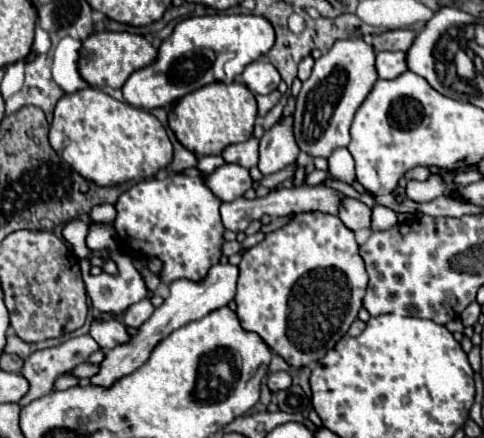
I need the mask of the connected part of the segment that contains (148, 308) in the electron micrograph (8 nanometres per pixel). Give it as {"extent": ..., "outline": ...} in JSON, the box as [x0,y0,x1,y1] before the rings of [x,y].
{"extent":[123,298,155,328],"outline":[[[145,298],[145,300],[141,300],[141,302],[133,304],[133,306],[123,314],[123,322],[125,322],[125,326],[139,328],[145,320],[149,320],[149,318],[151,318],[153,310],[155,310],[155,306],[151,304],[151,300],[147,300],[147,298]]]}

